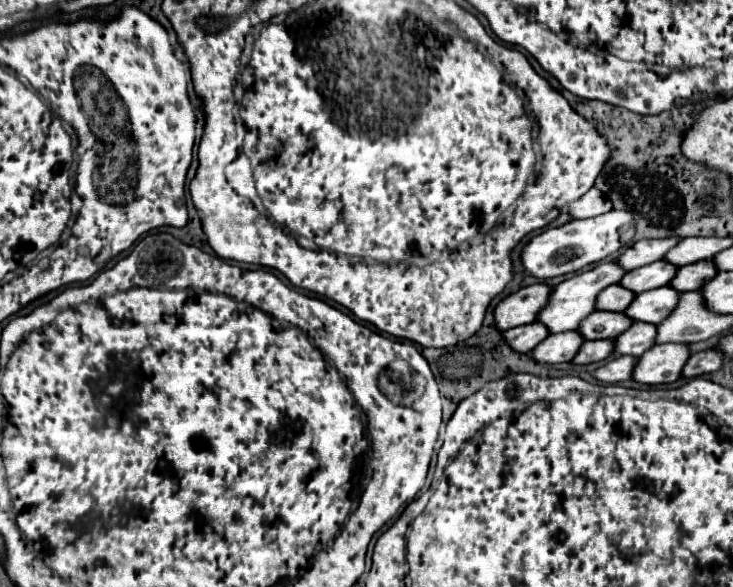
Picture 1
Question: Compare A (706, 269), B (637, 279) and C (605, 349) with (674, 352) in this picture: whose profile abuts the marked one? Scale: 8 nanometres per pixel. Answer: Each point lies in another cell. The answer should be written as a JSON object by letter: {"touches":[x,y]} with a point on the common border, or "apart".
{"A":"apart","B":"apart","C":"apart"}

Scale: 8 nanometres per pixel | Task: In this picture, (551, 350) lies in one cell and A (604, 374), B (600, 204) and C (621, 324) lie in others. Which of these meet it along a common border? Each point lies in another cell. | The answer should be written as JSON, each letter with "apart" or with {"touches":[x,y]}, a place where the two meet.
{"A":"apart","B":"apart","C":{"touches":[583,334]}}

